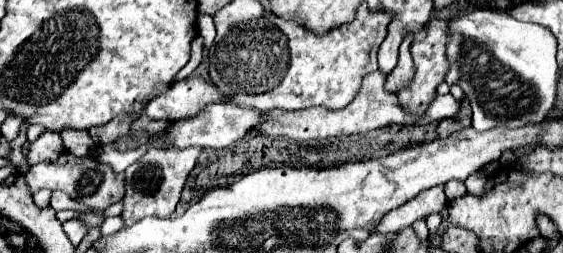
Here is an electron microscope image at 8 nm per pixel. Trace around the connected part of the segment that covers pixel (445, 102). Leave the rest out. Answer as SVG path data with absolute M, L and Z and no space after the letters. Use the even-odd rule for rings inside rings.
M451 93L437 95L435 101L429 105L427 113L423 115L423 119L419 121L419 125L427 125L431 121L441 121L441 119L453 117L457 111L459 111L459 101L455 101Z

